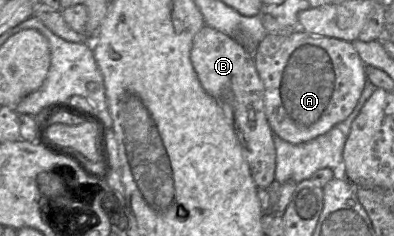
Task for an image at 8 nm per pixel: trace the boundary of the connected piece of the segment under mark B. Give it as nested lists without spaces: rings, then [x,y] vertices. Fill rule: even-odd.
[[[204,25],[194,36],[190,58],[203,89],[216,100],[233,128],[249,164],[255,184],[259,188],[268,188],[275,180],[276,150],[273,132],[265,114],[264,86],[255,68],[253,54],[249,53],[234,38]]]

